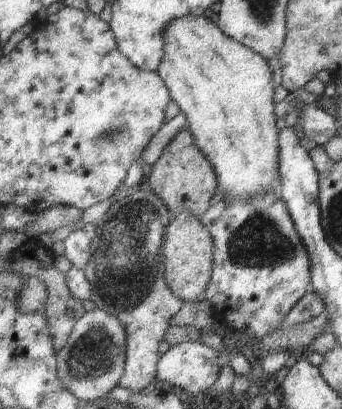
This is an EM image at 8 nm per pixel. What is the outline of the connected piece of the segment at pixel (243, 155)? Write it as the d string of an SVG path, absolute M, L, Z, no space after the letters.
M185 16L174 20L166 34L165 57L157 72L170 89L171 97L180 112L189 120L189 130L196 137L198 148L215 165L219 193L223 200L240 202L252 198L264 198L268 193L279 193L281 130L276 128L274 114L274 84L268 60L256 54L252 48L230 38L216 26L210 17Z

